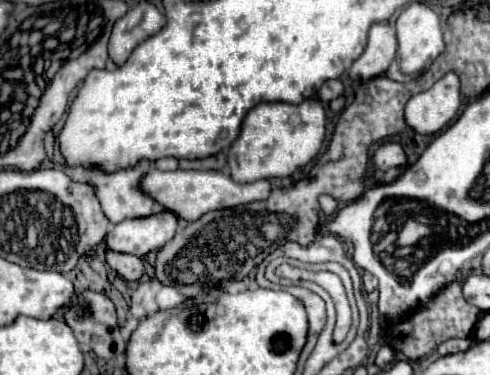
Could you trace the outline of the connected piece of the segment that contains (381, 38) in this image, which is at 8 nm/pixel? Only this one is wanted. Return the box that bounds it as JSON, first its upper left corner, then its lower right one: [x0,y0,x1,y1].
[352,22,396,80]

